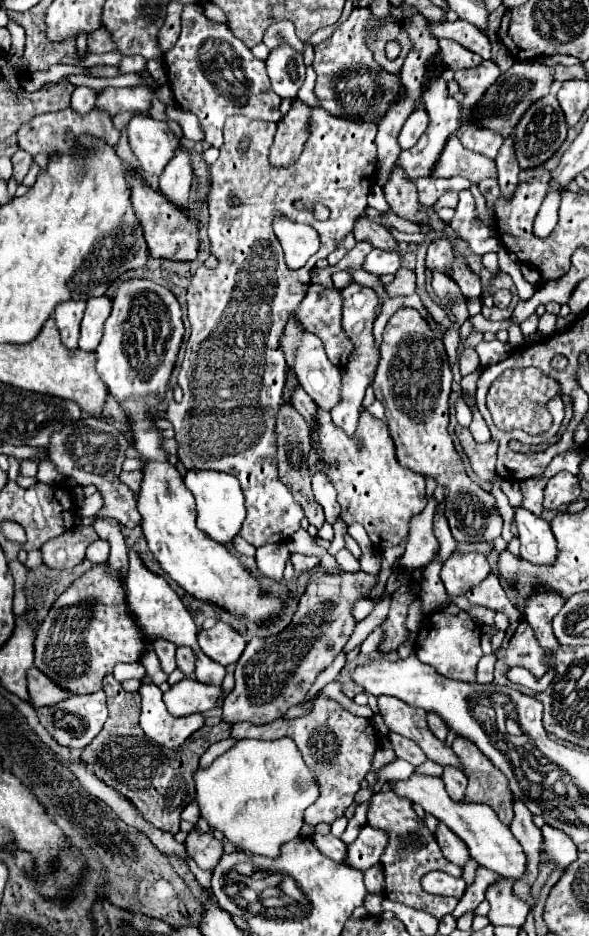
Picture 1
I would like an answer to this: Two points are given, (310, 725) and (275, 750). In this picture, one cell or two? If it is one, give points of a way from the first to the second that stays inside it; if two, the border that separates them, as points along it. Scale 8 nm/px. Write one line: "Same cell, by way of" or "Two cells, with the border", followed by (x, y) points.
Two cells, with the border (236, 741), (249, 738), (261, 740), (290, 738), (298, 747), (308, 769), (314, 774), (319, 787)

